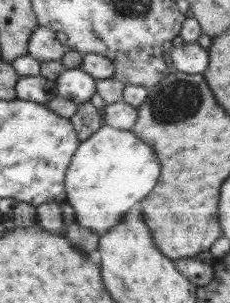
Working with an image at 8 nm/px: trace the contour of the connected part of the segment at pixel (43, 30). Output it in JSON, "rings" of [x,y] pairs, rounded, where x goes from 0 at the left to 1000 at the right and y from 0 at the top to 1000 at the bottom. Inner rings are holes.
{"rings":[[[178,79],[135,106],[117,162],[122,182],[174,205],[261,198],[291,172],[291,155],[248,132],[243,106]]]}

